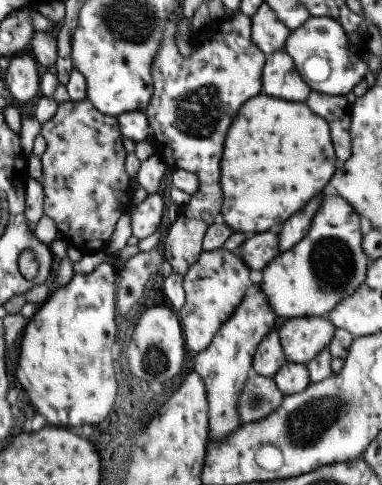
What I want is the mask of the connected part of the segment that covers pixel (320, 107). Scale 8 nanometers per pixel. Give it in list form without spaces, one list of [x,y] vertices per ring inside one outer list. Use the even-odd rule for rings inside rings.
[[[312,91],[304,101],[312,113],[318,113],[322,119],[328,121],[332,145],[338,159],[348,159],[351,154],[351,139],[348,131],[351,104],[344,96],[330,97]]]

